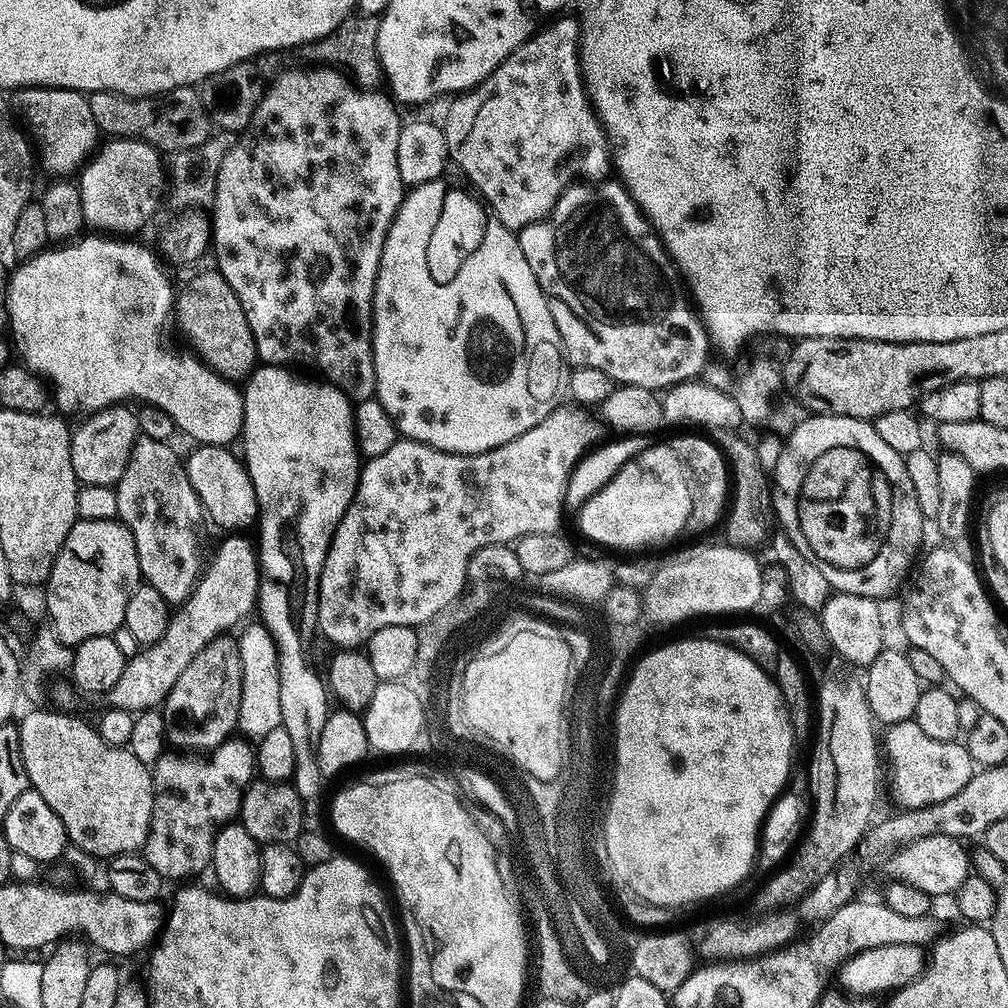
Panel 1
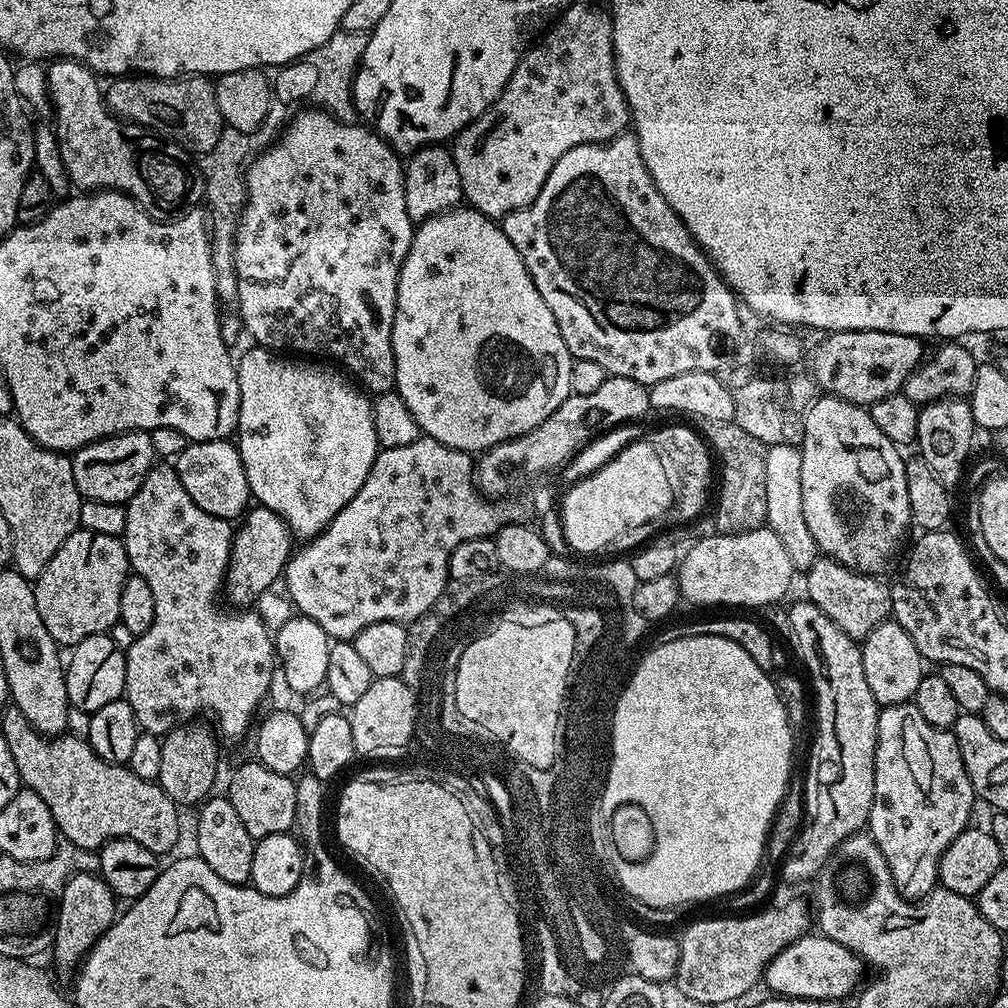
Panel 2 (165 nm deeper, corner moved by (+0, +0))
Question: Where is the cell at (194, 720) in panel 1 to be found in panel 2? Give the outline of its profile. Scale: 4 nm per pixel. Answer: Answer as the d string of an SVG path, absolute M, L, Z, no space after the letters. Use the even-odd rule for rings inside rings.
M200 723L182 724L161 739L162 763L156 782L163 792L182 808L203 803L214 790L212 788L218 774L217 733L209 725L208 729Z

